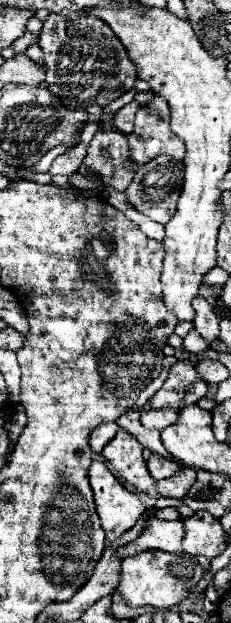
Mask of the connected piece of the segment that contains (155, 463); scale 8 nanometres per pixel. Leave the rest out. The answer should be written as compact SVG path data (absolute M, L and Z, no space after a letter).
M151 455L147 459L147 469L149 469L151 477L155 477L157 481L161 481L161 479L167 479L167 477L175 475L181 467L175 461L167 461L167 459L159 457L159 455Z

